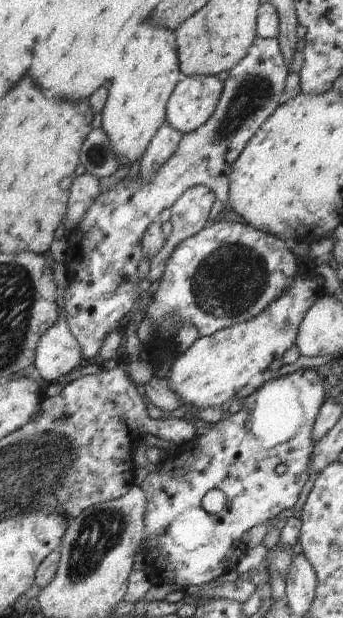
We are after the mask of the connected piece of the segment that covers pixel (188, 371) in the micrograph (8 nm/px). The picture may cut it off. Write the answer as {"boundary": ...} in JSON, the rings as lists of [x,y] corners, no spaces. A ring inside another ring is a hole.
{"boundary":[[[297,273],[291,287],[285,289],[279,299],[275,299],[257,317],[214,335],[199,337],[185,353],[177,354],[167,375],[171,391],[179,395],[179,401],[187,406],[226,408],[254,375],[263,373],[275,359],[281,359],[295,345],[305,315],[326,293],[316,276],[303,278]]]}

